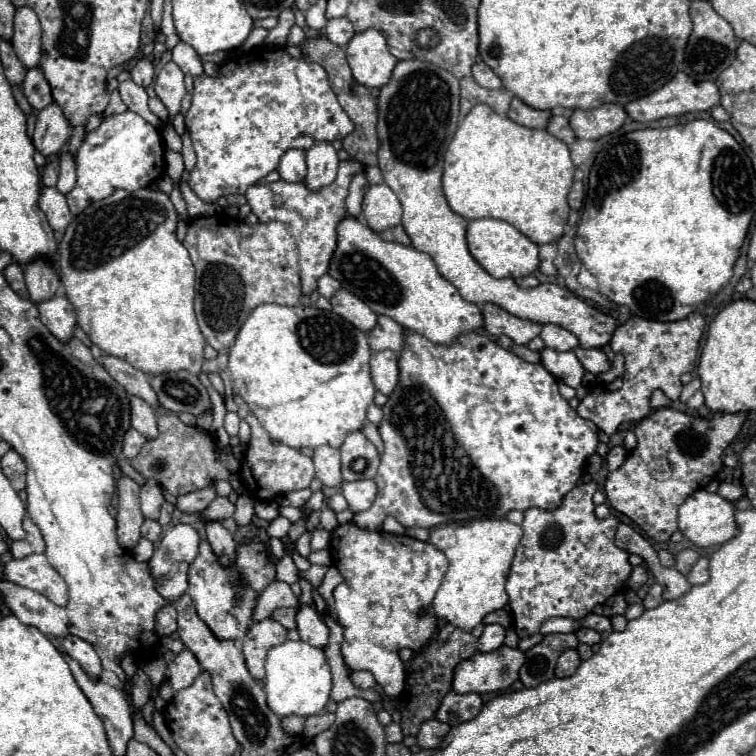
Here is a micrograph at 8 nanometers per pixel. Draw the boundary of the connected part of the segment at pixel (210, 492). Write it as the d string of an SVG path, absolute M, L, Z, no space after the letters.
M213 483L201 491L193 491L193 493L187 493L187 495L179 495L177 497L177 503L175 507L181 511L181 513L201 513L213 499L217 497L215 493L215 487Z

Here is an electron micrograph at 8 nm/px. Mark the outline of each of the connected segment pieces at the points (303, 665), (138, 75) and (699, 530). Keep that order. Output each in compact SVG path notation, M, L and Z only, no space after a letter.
M285 641L273 647L265 659L265 693L267 705L279 715L317 715L325 709L331 691L331 671L325 661L325 653L319 647L307 645L305 641Z
M145 57L139 59L139 61L135 63L135 67L131 69L131 81L137 83L139 87L147 87L147 85L153 81L153 75L155 75L153 65L151 65L151 61L145 59Z
M699 489L679 507L679 531L697 547L721 545L737 535L733 515L729 501Z

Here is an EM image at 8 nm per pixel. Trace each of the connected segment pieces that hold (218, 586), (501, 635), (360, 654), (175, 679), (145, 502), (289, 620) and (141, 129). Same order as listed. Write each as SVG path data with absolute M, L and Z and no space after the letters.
M201 541L199 553L189 567L187 593L191 595L193 605L201 617L201 621L205 621L207 627L219 639L241 641L249 629L257 597L271 581L275 581L275 565L267 563L267 555L265 555L263 545L249 543L247 545L247 559L239 557L239 561L233 567L221 567L217 557L213 555L209 543Z
M499 623L493 625L485 625L481 637L479 637L479 651L495 651L503 645L505 641L505 627Z
M349 625L343 629L343 659L349 669L365 669L373 673L375 681L383 687L383 692L397 697L405 689L407 674L399 651L383 649L367 637L367 627Z
M183 649L181 653L177 653L173 663L167 667L167 671L169 671L167 677L169 677L173 691L179 691L193 683L193 679L201 673L201 665L189 649Z
M147 481L141 487L141 513L145 519L157 519L159 517L159 509L163 503L163 495L161 495L161 487L157 485L157 481Z
M289 607L289 609L275 609L271 619L273 621L279 621L285 629L295 629L295 607Z
M133 111L109 115L97 129L87 133L77 151L77 183L67 193L67 205L73 215L79 215L89 203L109 197L117 189L137 191L155 183L165 173L163 137L157 127L147 123Z

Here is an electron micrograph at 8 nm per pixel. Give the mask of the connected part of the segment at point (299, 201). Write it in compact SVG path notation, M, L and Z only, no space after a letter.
M341 161L337 179L329 187L323 187L321 191L309 191L303 183L287 183L287 181L279 179L273 185L271 183L251 185L251 189L247 189L247 193L245 193L251 211L259 217L261 223L267 223L267 221L283 221L283 223L287 223L287 225L293 227L293 237L297 241L297 251L299 251L299 267L301 267L301 287L303 287L303 293L315 291L317 289L317 279L327 273L329 259L331 259L331 255L335 251L335 245L337 245L337 223L347 215L347 209L345 209L347 189L349 189L351 177L355 173L359 173L359 171L363 171L363 165L361 163L357 163L357 161Z

